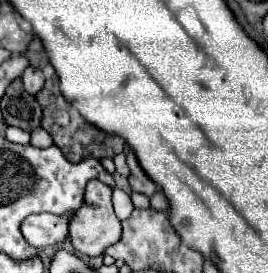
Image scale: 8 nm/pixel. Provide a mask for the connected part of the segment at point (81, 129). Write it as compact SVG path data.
M53 75L51 79L45 81L43 91L37 95L37 101L43 109L43 119L41 119L41 127L53 137L53 143L63 151L65 159L71 163L79 163L87 157L95 157L95 159L103 159L103 157L115 157L117 153L121 153L125 149L125 141L121 137L111 137L103 131L99 131L97 127L93 127L91 123L87 123L79 111L75 107L71 107L59 87L57 87L57 75Z

